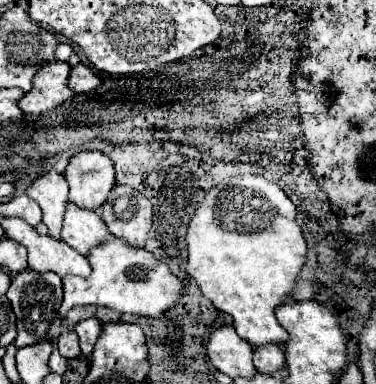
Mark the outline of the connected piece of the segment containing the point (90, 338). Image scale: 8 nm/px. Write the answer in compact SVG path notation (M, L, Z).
M86 318L86 320L80 320L76 324L76 334L80 338L80 348L82 348L82 356L90 356L92 350L94 350L94 344L100 336L100 330L102 330L102 324L98 318Z

